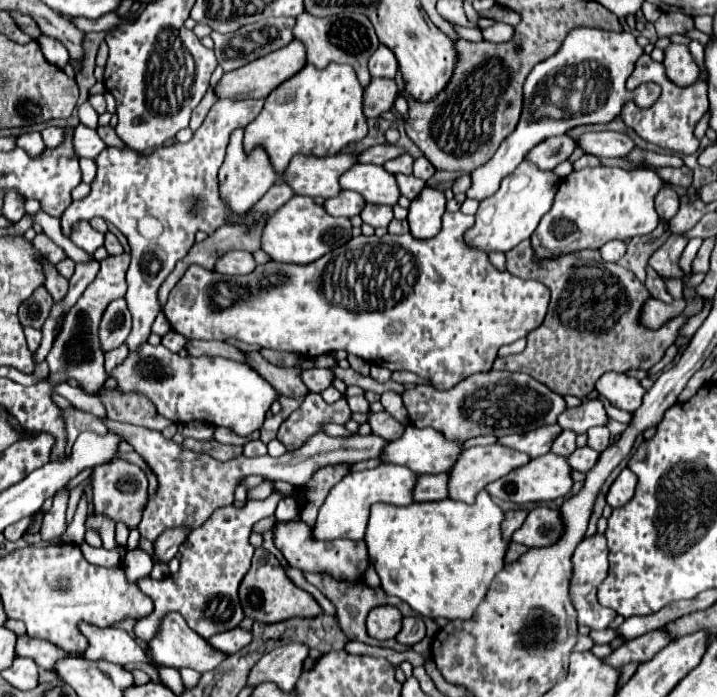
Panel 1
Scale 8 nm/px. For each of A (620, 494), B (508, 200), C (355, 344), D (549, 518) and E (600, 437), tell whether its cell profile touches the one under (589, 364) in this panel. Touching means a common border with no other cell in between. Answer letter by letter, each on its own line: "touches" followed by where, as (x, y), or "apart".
A: apart
B: touches (517, 244)
C: touches (542, 284)
D: apart
E: apart

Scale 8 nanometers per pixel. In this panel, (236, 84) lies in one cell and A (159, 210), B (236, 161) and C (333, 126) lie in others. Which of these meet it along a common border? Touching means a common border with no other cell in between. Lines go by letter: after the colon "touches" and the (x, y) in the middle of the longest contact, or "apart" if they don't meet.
A: touches (241, 99)
B: apart
C: touches (285, 80)

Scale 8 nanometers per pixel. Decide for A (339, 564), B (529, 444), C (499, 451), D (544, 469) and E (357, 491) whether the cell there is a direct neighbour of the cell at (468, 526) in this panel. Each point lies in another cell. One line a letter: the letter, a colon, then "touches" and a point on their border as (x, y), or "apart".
A: touches (366, 550)
B: apart
C: touches (466, 502)
D: touches (489, 494)
E: touches (385, 503)

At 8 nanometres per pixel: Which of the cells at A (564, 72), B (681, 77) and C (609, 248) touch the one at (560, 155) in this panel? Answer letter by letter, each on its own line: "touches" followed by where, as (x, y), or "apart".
A: touches (545, 140)
B: apart
C: apart

